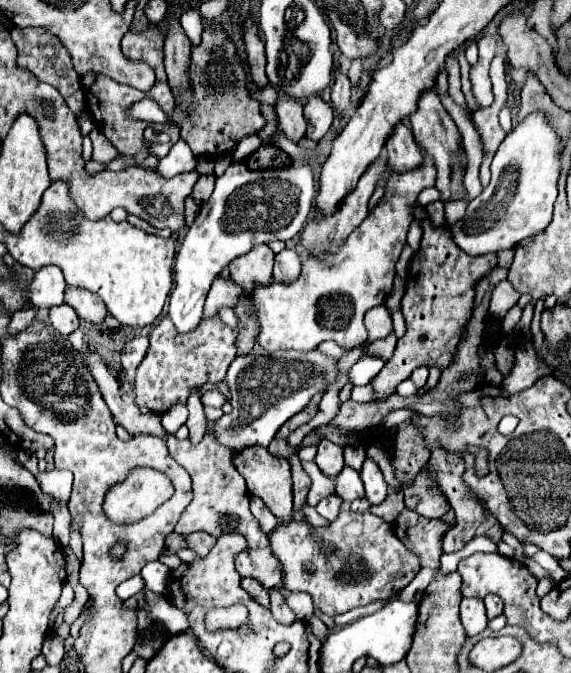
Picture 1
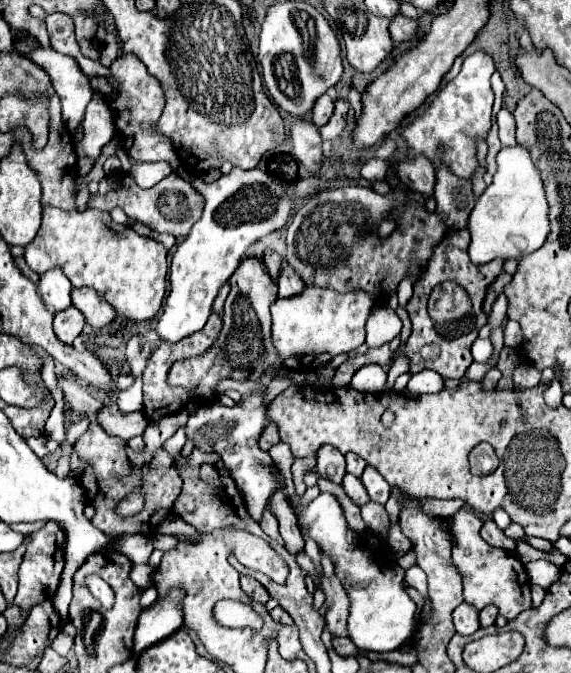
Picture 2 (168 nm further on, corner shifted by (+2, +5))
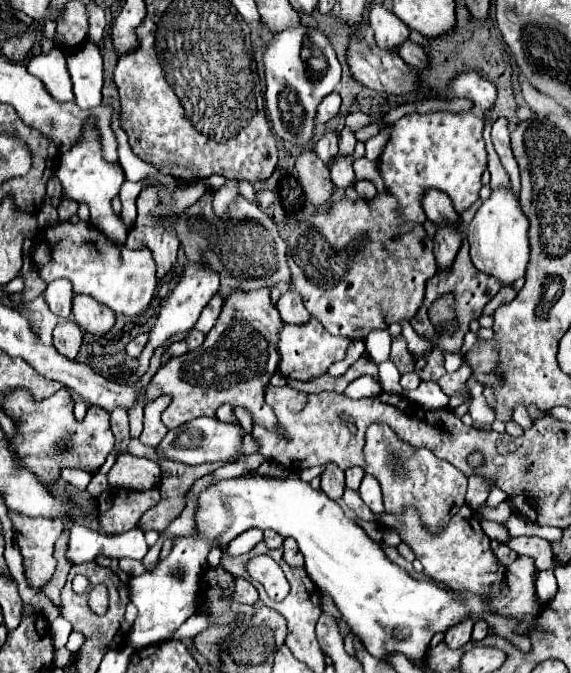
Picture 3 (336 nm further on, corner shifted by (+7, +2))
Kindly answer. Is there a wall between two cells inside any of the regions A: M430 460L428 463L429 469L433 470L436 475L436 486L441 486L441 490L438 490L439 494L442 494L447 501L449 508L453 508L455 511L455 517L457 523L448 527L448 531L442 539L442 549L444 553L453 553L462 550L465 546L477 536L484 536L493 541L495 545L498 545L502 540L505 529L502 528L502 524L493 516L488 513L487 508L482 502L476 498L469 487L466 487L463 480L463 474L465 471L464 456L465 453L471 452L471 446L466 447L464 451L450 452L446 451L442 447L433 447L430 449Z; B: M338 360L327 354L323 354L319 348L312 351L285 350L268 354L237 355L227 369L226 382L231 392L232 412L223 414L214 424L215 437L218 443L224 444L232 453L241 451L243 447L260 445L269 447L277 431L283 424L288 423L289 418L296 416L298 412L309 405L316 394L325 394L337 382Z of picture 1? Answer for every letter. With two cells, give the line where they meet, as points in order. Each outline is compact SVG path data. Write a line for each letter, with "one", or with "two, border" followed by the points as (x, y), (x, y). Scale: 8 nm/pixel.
A: one
B: one

